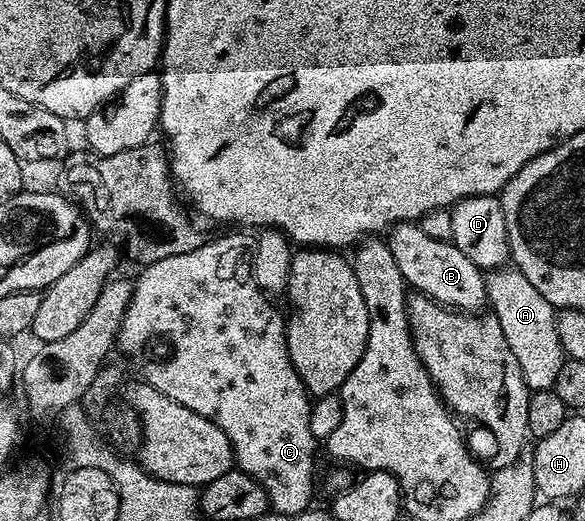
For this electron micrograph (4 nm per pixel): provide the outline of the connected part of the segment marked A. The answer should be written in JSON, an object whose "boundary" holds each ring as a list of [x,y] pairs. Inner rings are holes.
{"boundary":[[[503,267],[491,270],[486,276],[486,294],[492,313],[504,331],[505,339],[520,365],[525,383],[532,391],[549,389],[553,386],[560,367],[566,360],[560,343],[557,314],[536,287],[519,270]]]}

